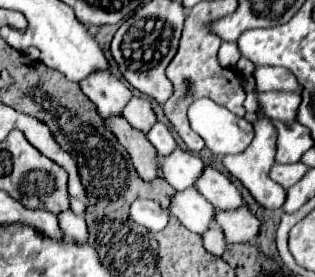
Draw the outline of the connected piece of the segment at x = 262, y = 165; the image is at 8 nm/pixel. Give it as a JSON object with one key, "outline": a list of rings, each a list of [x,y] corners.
{"outline":[[[261,106],[257,108],[257,114],[259,114],[259,120],[253,122],[253,128],[255,128],[255,138],[253,142],[241,152],[241,154],[235,154],[235,156],[223,156],[221,158],[221,164],[237,178],[241,180],[241,184],[253,194],[253,198],[265,206],[265,208],[281,208],[283,202],[285,202],[285,190],[281,186],[277,186],[277,182],[273,182],[269,178],[269,170],[275,162],[275,148],[277,148],[277,130],[271,122],[269,116],[263,114]]]}

